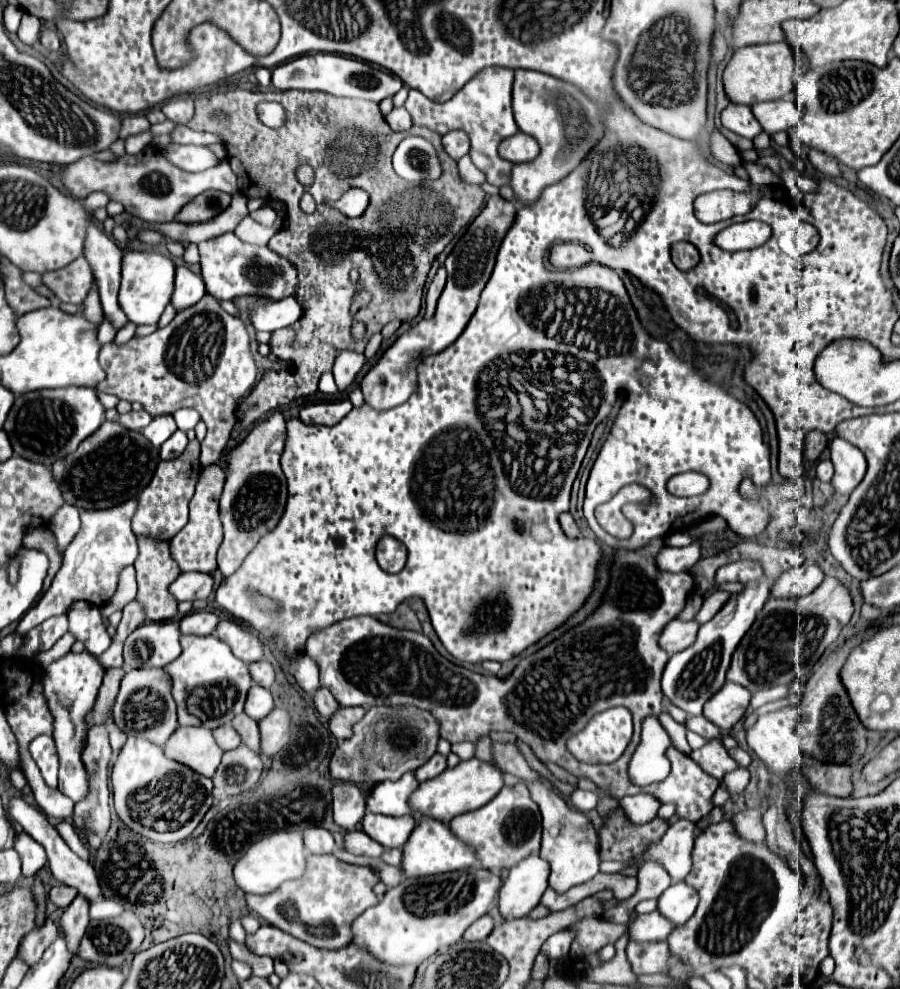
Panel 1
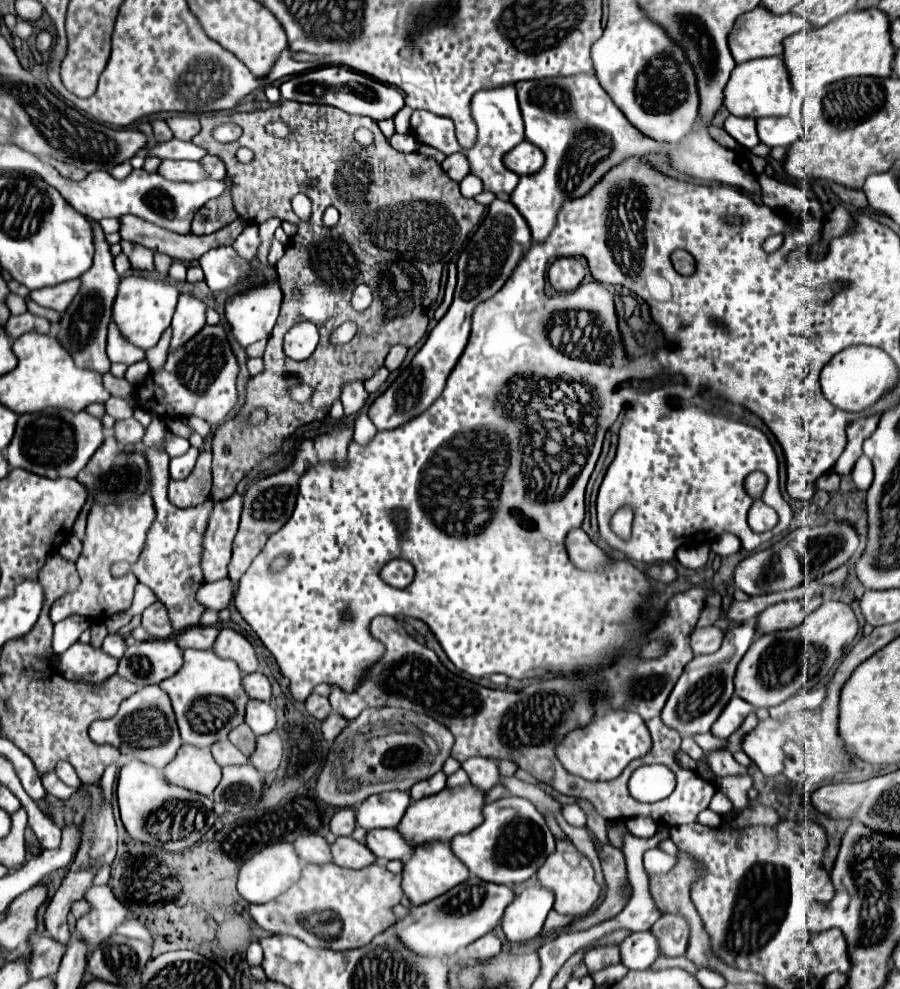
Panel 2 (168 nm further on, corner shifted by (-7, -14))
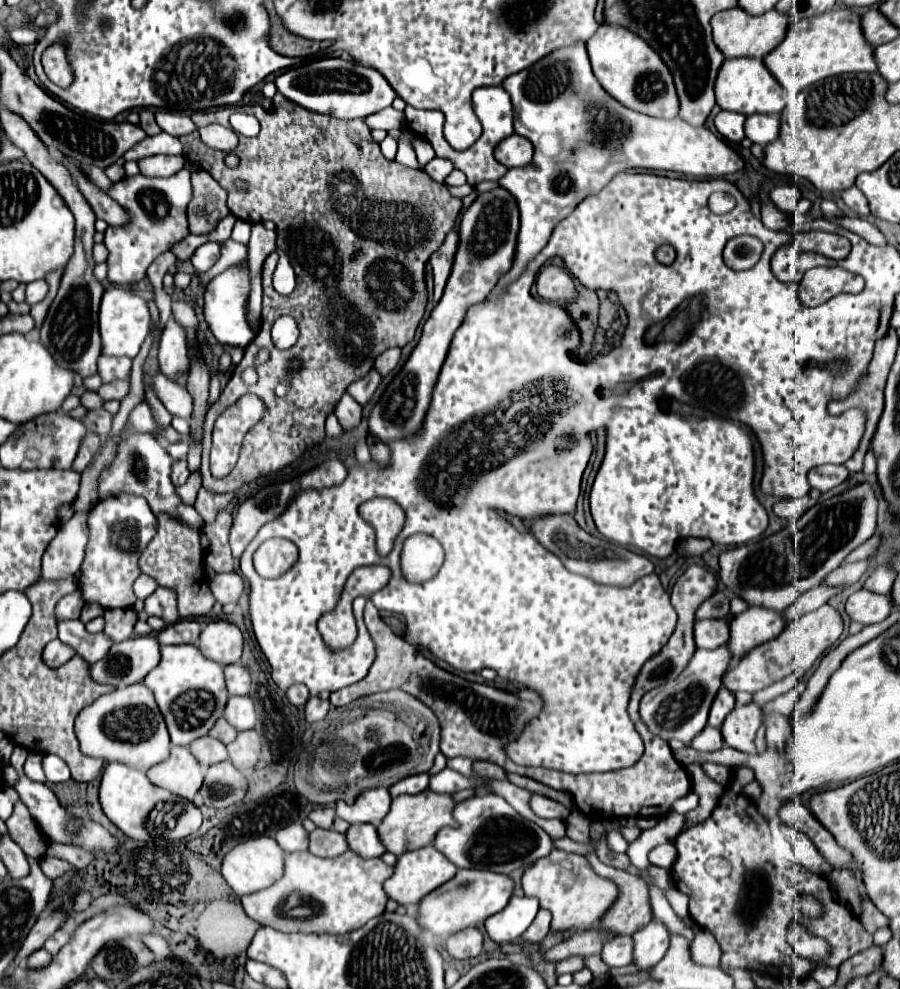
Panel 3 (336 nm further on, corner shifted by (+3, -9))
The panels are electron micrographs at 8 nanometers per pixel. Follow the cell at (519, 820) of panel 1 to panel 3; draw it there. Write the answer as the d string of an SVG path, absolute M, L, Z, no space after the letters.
M473 795L455 805L453 817L457 827L445 827L437 831L433 847L457 867L511 873L535 863L553 849L551 837L535 823L523 819L501 795Z

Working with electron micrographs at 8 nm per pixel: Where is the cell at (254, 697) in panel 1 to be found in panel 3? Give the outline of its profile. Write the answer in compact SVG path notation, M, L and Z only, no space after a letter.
M231 697L223 715L237 731L247 731L255 727L255 707L249 697Z

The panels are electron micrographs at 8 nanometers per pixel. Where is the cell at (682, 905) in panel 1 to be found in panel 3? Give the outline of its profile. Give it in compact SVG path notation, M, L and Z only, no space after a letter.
M653 919L649 925L635 931L635 935L631 937L635 937L633 939L633 965L639 971L655 967L659 959L663 959L665 951L669 949L669 931L657 919Z

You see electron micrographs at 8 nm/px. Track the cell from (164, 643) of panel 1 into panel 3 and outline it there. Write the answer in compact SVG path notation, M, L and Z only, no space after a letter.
M155 635L131 637L121 643L113 643L105 659L89 665L89 675L97 683L115 687L127 687L139 683L153 667L159 665L161 653Z

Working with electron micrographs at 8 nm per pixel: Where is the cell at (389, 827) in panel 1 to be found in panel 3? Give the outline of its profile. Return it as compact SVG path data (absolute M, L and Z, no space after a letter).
M351 825L345 837L349 849L361 857L381 857L385 853L385 847L379 841L377 829L373 825Z

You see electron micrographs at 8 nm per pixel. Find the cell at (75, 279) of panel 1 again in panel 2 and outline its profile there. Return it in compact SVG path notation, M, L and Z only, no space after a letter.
M79 278L63 282L59 286L49 286L49 288L41 288L41 290L33 290L29 296L33 302L37 302L39 306L45 308L53 308L57 312L65 312L71 304L71 300L77 296L79 292Z

